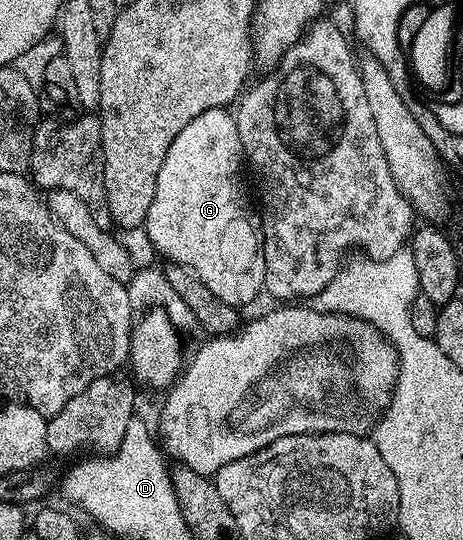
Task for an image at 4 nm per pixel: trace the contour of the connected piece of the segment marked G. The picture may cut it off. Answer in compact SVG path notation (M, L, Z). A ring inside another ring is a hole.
M227 108L202 111L202 115L198 115L198 119L190 119L190 123L182 127L182 132L176 136L174 143L170 143L170 151L166 151L166 163L162 163L162 171L158 171L158 187L154 187L154 203L150 203L150 215L146 222L148 237L152 240L153 247L162 256L168 257L164 259L174 265L190 267L190 271L194 271L194 275L198 275L198 279L202 279L202 283L206 283L206 287L214 291L218 299L222 299L222 303L230 303L237 307L250 304L264 289L264 235L258 224L257 210L254 205L252 210L252 205L248 202L248 193L244 190L244 177L240 174L240 168L243 170L245 165L244 148L242 139L238 139L235 116Z

